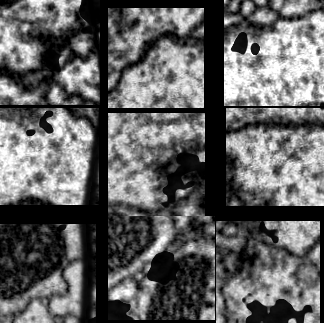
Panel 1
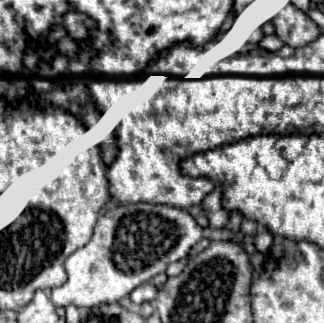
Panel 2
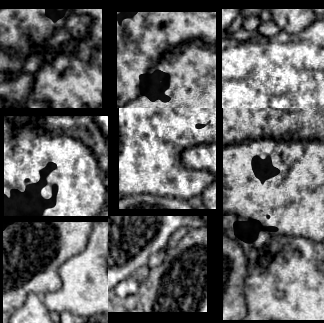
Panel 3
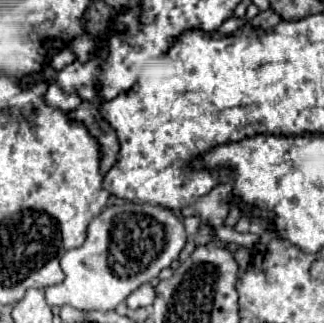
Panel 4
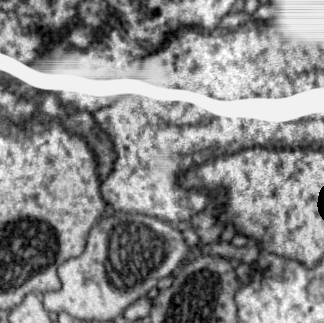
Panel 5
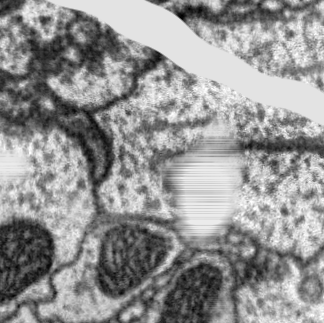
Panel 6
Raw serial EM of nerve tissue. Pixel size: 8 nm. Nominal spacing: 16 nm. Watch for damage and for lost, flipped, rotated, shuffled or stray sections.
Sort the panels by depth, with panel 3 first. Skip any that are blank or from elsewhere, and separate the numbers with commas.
3, 2, 6, 5, 1, 4

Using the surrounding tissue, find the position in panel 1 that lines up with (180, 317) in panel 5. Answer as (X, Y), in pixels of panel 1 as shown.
(168, 303)

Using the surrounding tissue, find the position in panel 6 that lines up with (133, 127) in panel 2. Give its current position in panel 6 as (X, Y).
(123, 142)

